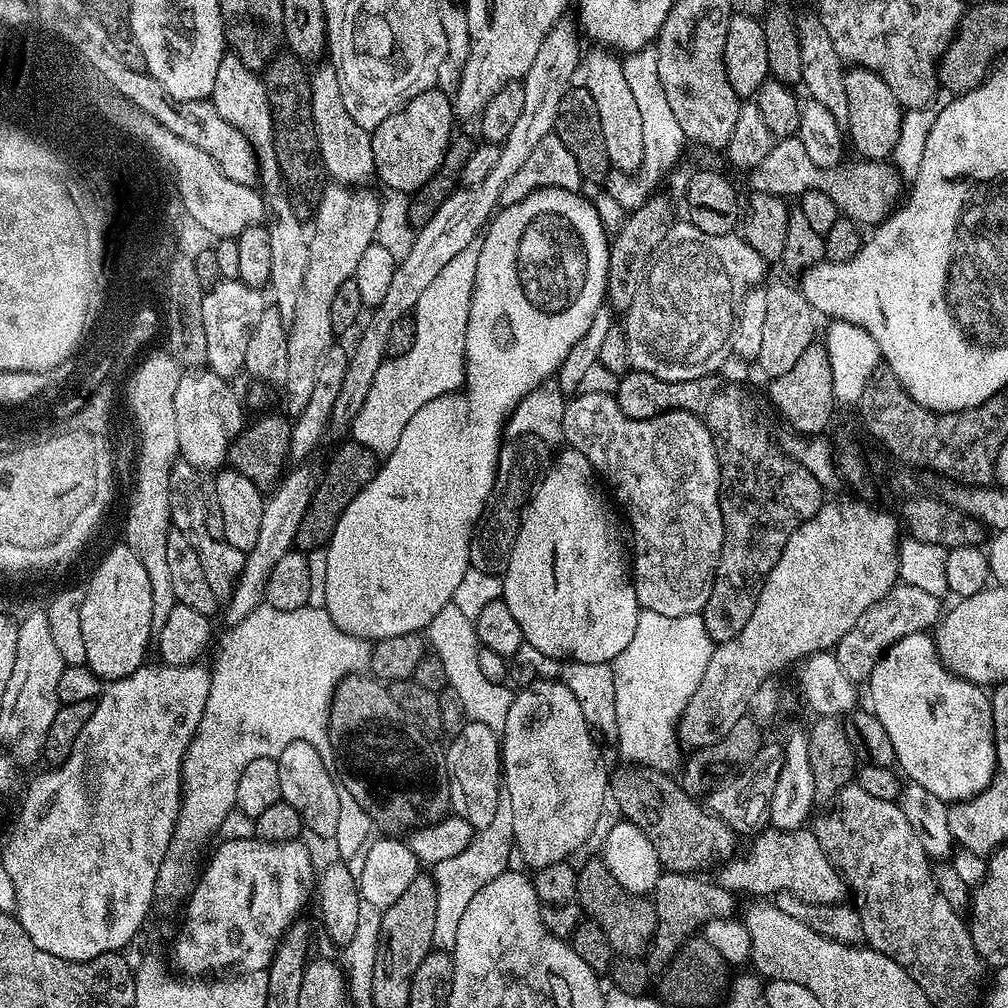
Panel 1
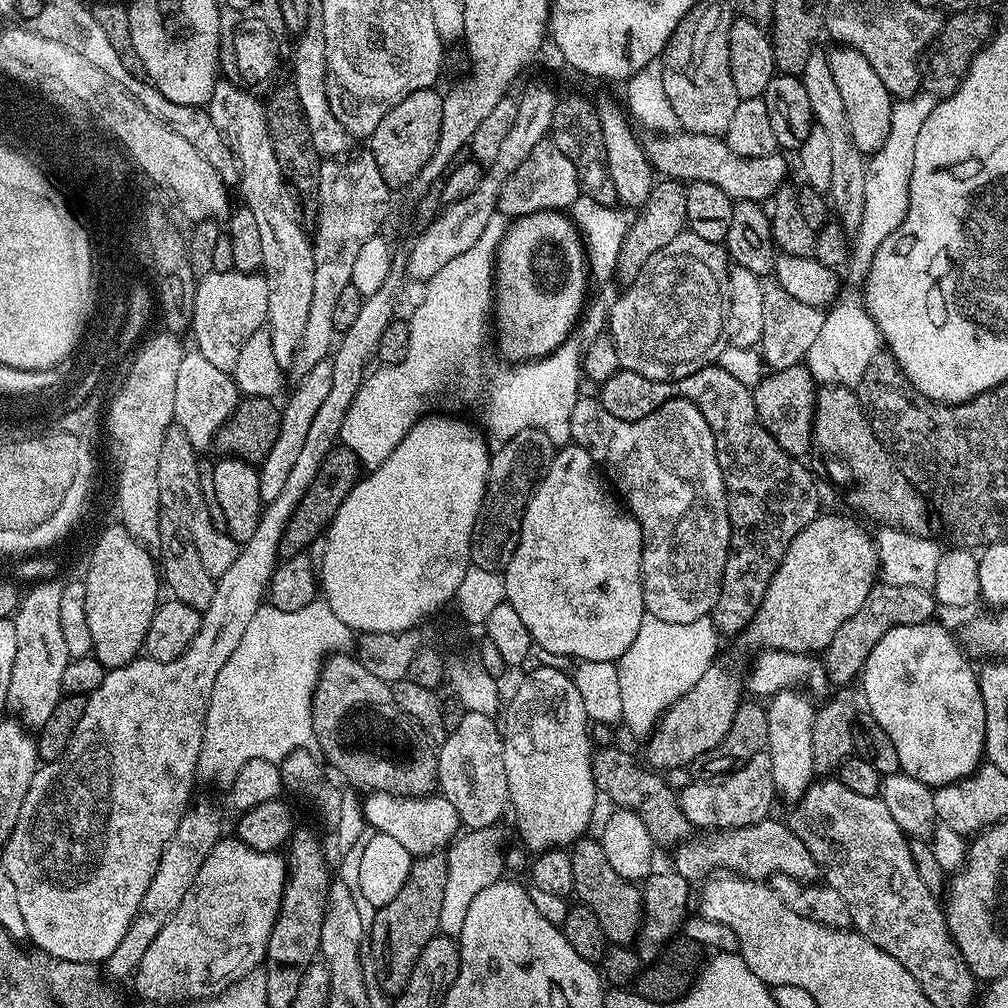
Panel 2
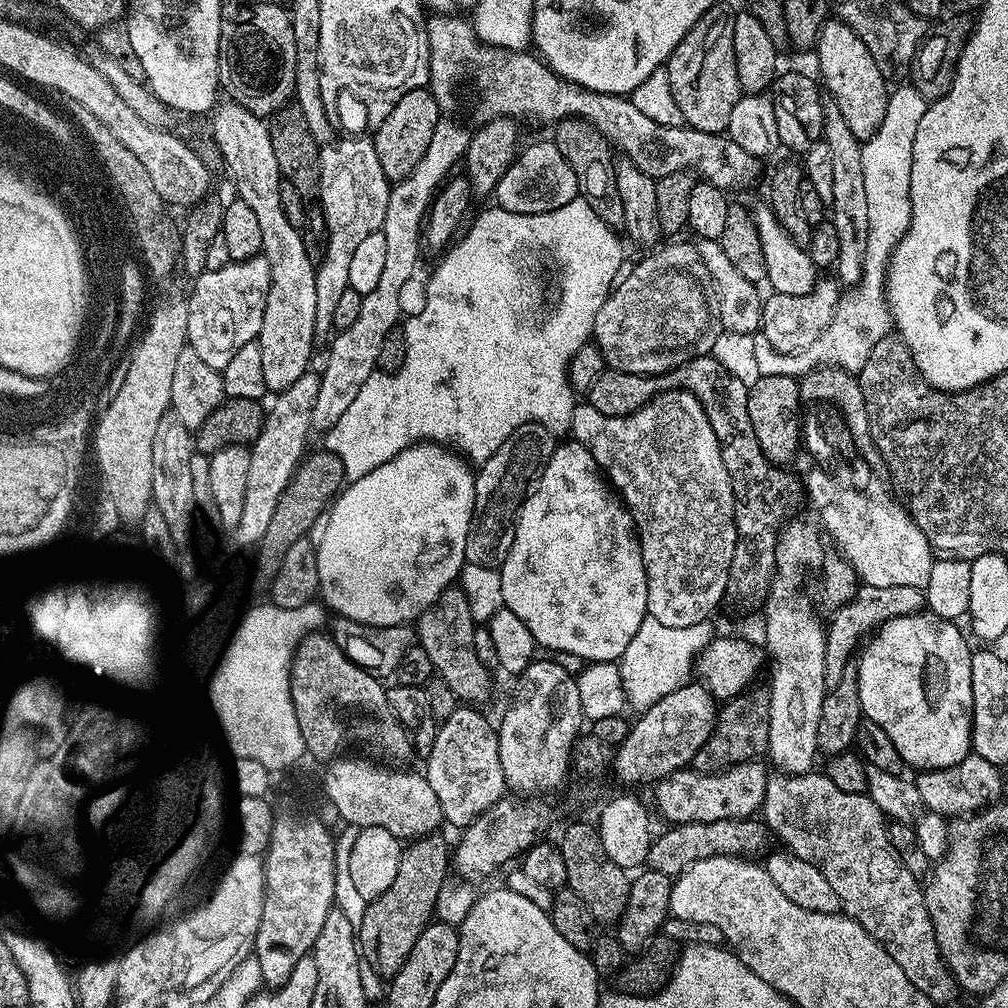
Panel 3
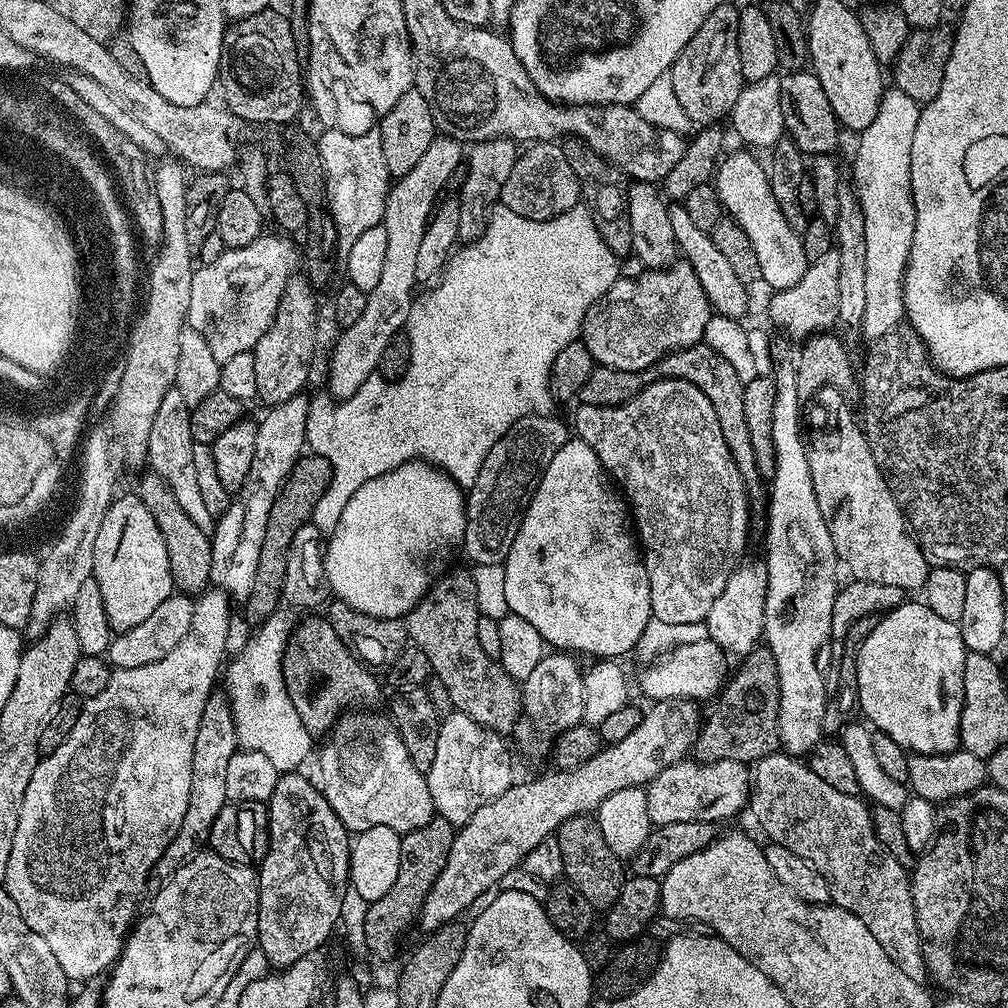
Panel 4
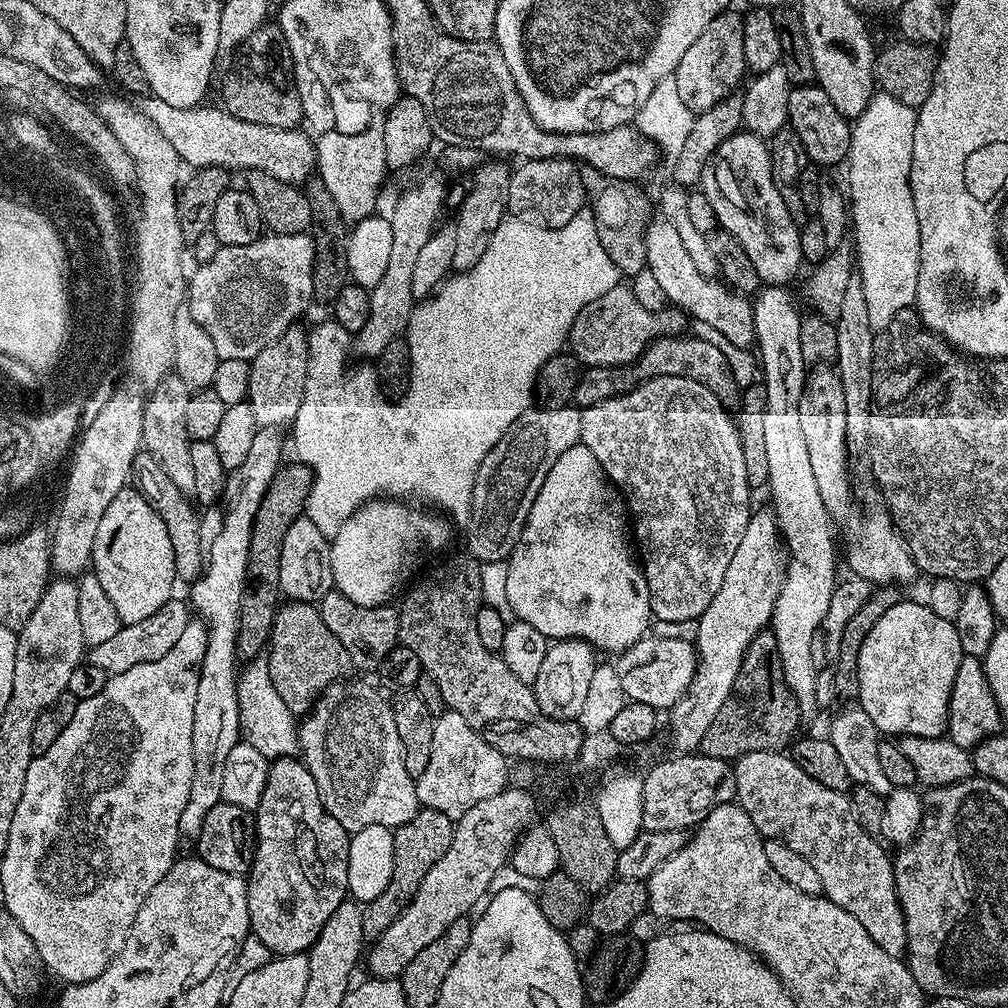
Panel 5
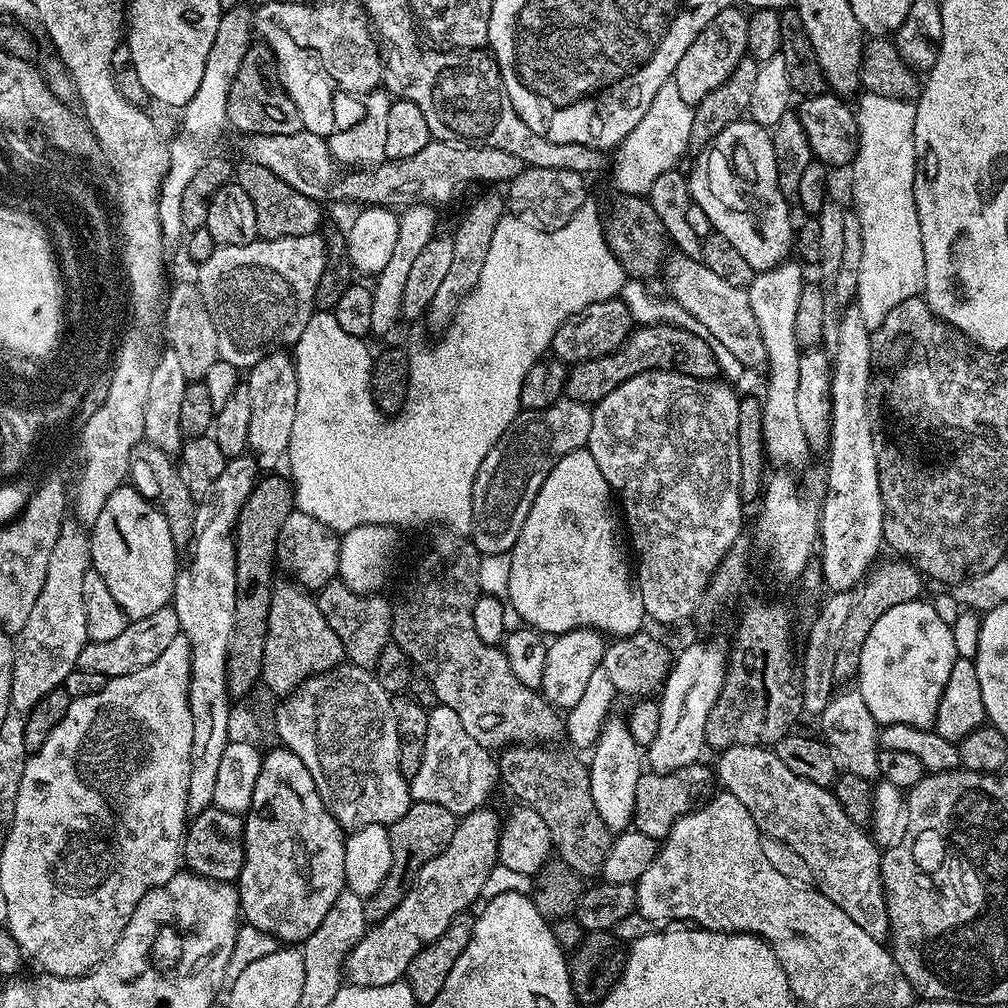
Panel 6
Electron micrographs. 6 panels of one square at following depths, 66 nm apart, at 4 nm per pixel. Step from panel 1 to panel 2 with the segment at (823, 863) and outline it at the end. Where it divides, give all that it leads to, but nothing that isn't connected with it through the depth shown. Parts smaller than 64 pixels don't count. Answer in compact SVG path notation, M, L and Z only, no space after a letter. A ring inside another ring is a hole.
M769 818L741 828L722 828L708 830L693 835L683 844L675 845L671 867L682 878L691 882L700 882L713 874L735 874L748 880L771 881L778 874L792 876L796 880L812 882L817 879L818 865L806 850L806 846L795 836L787 823L780 824L775 818Z

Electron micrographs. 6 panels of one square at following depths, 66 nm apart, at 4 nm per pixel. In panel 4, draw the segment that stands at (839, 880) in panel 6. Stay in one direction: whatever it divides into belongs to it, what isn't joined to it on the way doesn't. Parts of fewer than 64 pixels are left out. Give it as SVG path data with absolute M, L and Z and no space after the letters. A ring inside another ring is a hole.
M783 750L771 752L766 758L755 761L751 765L750 771L752 773L750 812L752 808L752 816L756 819L757 826L769 836L767 839L773 844L786 846L794 854L798 854L798 858L810 862L810 866L814 866L814 870L818 870L818 874L822 874L822 878L826 878L826 886L830 886L830 894L832 895L831 903L837 904L842 910L850 910L850 914L862 918L862 922L866 922L870 934L874 934L874 938L878 938L878 946L882 946L882 950L886 950L886 954L890 954L890 959L893 960L894 966L898 966L898 970L903 970L906 975L915 980L921 982L927 981L929 979L928 967L924 961L922 946L920 945L918 922L914 914L914 898L912 897L910 876L903 865L898 863L888 852L881 849L878 834L875 833L875 827L872 825L872 813L869 805L860 796L841 794L840 791L834 790L834 786L830 786L827 782L822 782L822 778L818 778L818 774L814 774L814 770L810 770L803 759L789 756Z

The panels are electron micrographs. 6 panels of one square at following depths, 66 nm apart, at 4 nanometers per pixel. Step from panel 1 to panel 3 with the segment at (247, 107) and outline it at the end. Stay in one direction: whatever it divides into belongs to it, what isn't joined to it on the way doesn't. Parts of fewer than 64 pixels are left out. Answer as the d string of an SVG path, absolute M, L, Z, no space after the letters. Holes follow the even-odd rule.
M221 103L211 113L212 136L216 139L217 146L220 147L220 156L224 159L233 182L236 183L235 195L242 202L246 202L250 210L254 210L254 215L257 216L262 230L262 246L264 247L262 254L268 259L272 281L267 294L266 310L262 314L262 330L258 343L262 350L262 378L265 389L269 393L279 394L290 386L294 386L294 382L298 382L298 378L302 378L302 374L309 371L311 365L308 363L312 360L312 343L317 343L318 340L316 335L318 293L314 290L316 264L310 258L310 254L306 254L301 229L293 226L290 218L286 218L284 213L280 193L282 177L278 170L278 158L274 158L274 146L270 142L268 124L261 117L250 114L250 110L246 110L241 104L227 103Z

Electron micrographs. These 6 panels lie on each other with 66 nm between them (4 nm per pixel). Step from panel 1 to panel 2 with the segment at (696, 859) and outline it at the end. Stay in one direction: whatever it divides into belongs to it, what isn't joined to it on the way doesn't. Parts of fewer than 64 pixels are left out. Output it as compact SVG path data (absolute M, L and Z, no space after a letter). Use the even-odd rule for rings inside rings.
M597 747L592 754L593 780L597 793L616 803L617 809L638 814L650 830L653 845L669 844L675 846L683 844L690 836L690 825L682 814L677 793L663 780L659 771L653 770L643 763L632 761L628 752L620 748Z

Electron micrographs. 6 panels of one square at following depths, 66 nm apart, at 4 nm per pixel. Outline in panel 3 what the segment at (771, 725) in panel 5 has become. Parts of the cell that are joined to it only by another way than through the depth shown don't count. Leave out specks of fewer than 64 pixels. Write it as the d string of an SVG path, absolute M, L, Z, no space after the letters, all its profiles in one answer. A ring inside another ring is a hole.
M751 686L730 699L719 709L712 737L694 757L691 767L703 774L723 772L724 769L748 760L760 760L770 742L770 691L767 687Z

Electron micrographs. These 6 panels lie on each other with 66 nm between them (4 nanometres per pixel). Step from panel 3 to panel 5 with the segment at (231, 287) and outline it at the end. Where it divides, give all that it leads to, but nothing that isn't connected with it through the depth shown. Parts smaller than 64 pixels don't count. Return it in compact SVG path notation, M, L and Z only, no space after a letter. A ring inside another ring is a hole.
M299 232L289 236L261 235L250 246L222 246L210 262L199 265L186 284L186 307L214 342L221 360L238 358L251 362L266 346L270 346L287 328L293 327L313 299L312 275L316 251L311 235Z

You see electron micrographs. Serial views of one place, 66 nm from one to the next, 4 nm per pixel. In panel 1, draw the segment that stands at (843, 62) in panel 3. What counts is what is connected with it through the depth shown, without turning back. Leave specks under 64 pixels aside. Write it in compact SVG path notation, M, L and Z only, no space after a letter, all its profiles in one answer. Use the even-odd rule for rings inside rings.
M849 67L844 74L846 82L846 106L848 119L846 121L846 136L850 144L856 147L856 156L866 160L887 161L891 157L894 146L898 142L898 134L902 130L902 118L905 109L900 100L874 74L865 68Z

